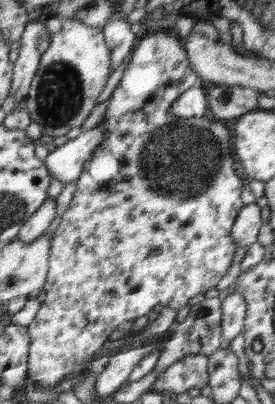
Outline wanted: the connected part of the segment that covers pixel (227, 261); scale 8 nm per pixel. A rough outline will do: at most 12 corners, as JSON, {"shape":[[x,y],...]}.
{"shape":[[142,33],[51,236],[27,378],[213,289],[247,207],[231,125]]}

